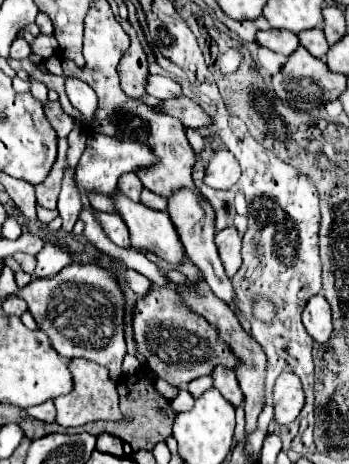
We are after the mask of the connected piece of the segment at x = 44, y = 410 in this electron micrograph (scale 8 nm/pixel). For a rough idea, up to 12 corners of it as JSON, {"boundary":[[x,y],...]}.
{"boundary":[[53,401],[27,409],[31,417],[53,423],[57,415]]}

